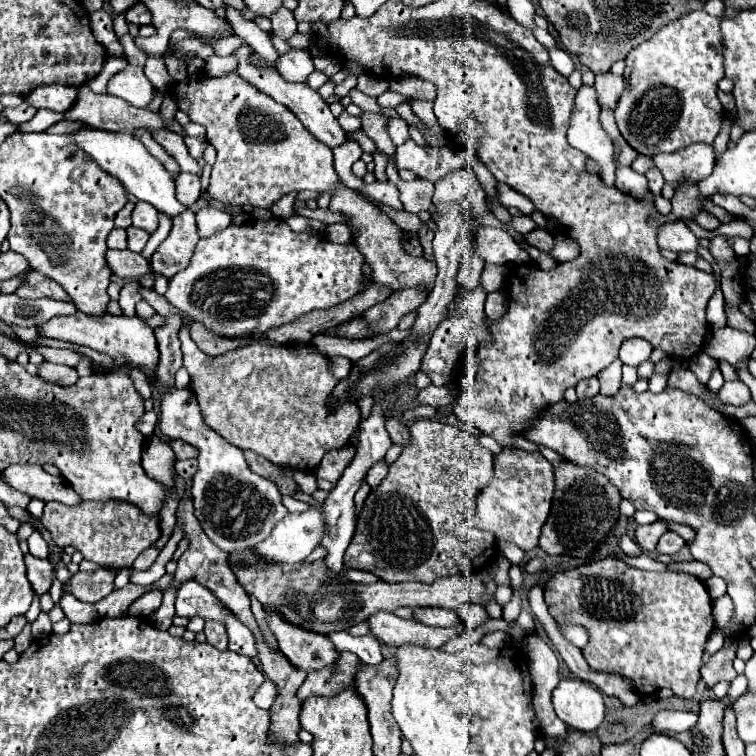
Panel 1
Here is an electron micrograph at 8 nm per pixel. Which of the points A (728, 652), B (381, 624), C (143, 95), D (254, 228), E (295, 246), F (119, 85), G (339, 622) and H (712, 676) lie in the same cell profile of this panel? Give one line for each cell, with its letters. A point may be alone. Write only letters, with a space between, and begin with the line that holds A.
A H
B
C F
D E
G

